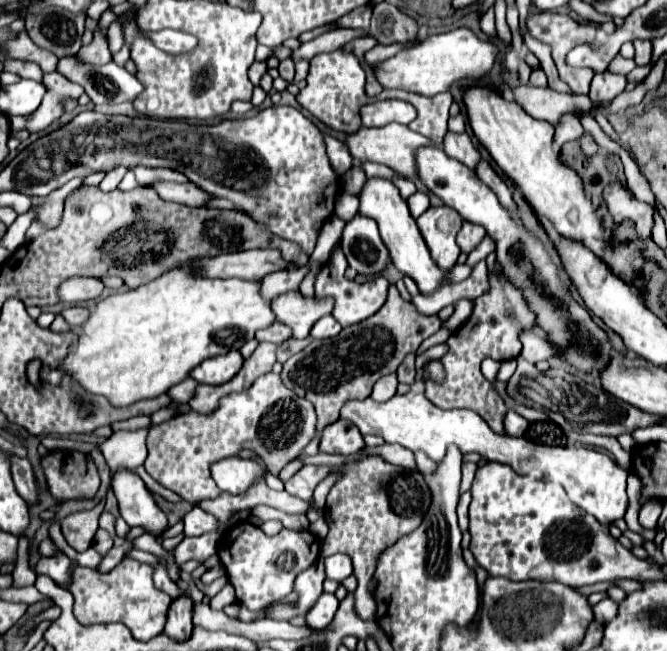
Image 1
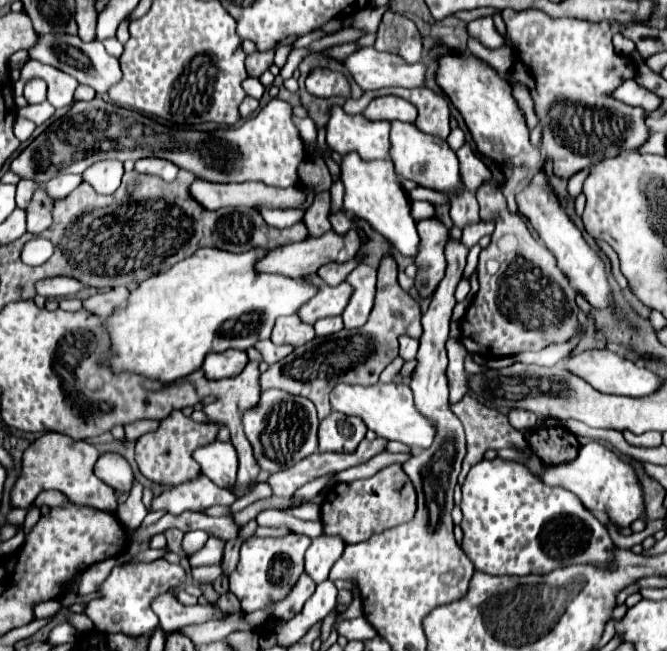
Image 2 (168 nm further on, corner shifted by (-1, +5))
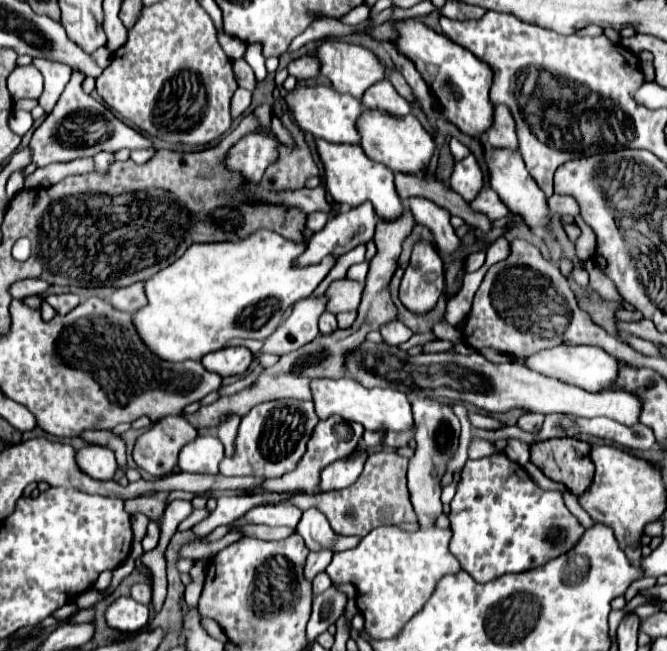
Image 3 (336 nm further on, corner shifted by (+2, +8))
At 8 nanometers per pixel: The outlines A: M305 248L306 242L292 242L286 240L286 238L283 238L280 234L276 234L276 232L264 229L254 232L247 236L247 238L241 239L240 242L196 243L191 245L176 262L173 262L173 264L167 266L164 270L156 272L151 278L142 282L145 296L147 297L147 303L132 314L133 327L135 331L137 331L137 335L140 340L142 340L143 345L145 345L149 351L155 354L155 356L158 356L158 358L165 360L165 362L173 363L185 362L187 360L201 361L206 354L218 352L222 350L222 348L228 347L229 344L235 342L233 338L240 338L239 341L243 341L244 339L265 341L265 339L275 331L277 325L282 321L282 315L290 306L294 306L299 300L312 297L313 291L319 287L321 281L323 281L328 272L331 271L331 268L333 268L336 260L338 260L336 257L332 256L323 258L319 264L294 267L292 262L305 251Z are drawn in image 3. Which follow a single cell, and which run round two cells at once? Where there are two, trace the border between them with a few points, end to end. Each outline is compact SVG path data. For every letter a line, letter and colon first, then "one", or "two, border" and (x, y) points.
A: one

